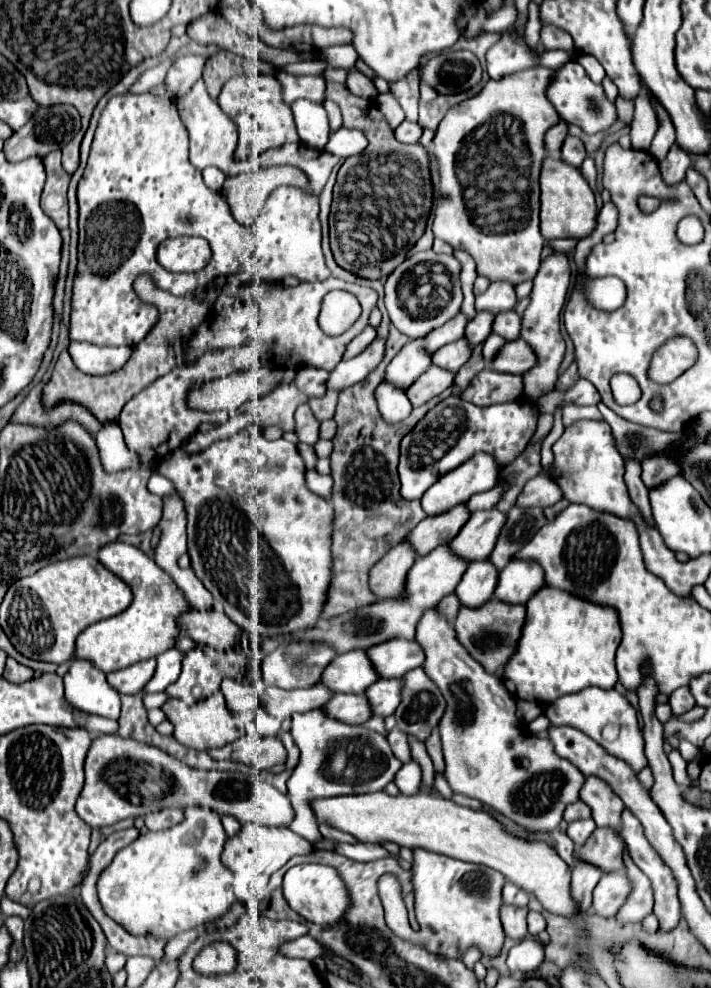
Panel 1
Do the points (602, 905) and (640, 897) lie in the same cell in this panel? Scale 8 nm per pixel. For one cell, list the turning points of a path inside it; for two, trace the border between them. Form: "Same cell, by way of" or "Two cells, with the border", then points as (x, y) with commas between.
Two cells, with the border (617, 915), (617, 912), (632, 892), (632, 884), (629, 882), (628, 875), (624, 871)

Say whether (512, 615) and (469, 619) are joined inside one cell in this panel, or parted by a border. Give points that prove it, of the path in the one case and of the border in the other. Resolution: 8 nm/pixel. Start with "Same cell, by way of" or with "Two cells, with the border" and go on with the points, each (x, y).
Same cell, by way of (489, 628)

